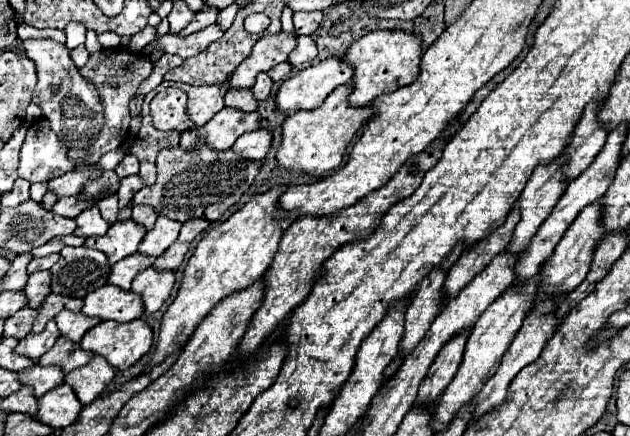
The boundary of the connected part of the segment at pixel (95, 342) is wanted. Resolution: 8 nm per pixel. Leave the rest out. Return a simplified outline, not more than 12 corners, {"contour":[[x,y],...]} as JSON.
{"contour":[[141,318],[101,322],[81,348],[127,370],[151,350]]}

